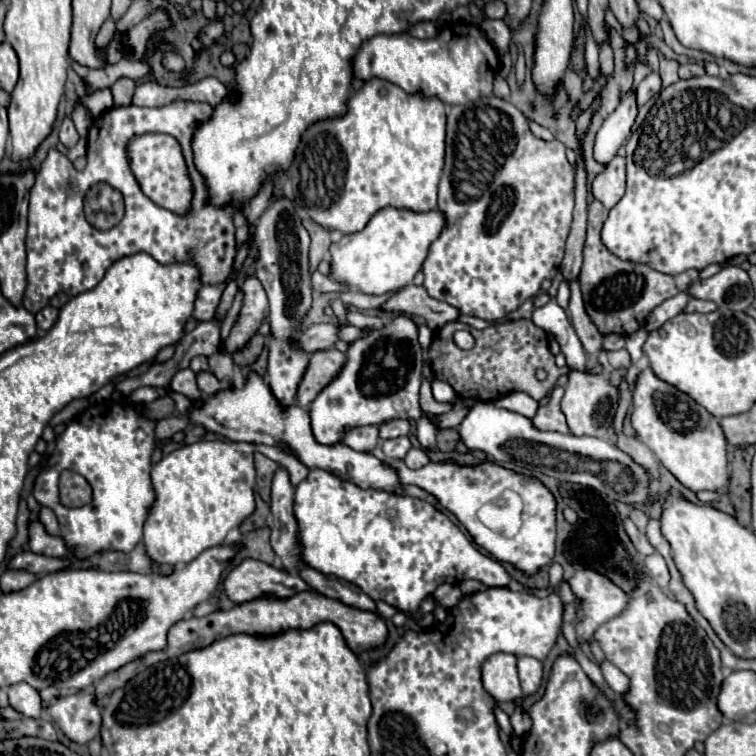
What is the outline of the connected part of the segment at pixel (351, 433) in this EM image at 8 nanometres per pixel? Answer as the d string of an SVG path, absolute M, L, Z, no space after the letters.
M358 426L346 428L342 432L342 442L358 452L372 452L378 444L378 426Z

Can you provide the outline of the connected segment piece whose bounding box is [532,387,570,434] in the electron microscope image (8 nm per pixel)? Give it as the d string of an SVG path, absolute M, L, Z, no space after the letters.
M556 387L550 396L550 402L538 410L538 414L532 418L534 426L540 430L554 430L560 434L568 434L570 428L566 424L566 418L560 409L560 401L564 395L563 387Z

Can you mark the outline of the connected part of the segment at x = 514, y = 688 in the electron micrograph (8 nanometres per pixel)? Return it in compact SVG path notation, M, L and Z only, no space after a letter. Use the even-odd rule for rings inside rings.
M494 654L482 666L484 688L494 696L496 702L520 698L520 682L514 654Z

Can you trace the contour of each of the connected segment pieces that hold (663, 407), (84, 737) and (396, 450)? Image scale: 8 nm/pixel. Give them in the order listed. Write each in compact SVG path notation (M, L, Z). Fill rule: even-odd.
M644 368L634 384L634 410L632 426L642 438L642 442L656 454L656 458L690 490L718 490L724 488L728 480L728 444L724 442L724 432L720 430L718 420L708 414L706 408L694 404L690 396L674 388L672 384L660 380L650 368Z
M74 692L58 696L44 710L54 724L76 744L88 744L100 734L102 706L94 692Z
M400 436L400 438L392 438L392 440L384 440L382 444L382 452L388 460L402 460L406 456L406 452L410 450L410 440L408 436Z

